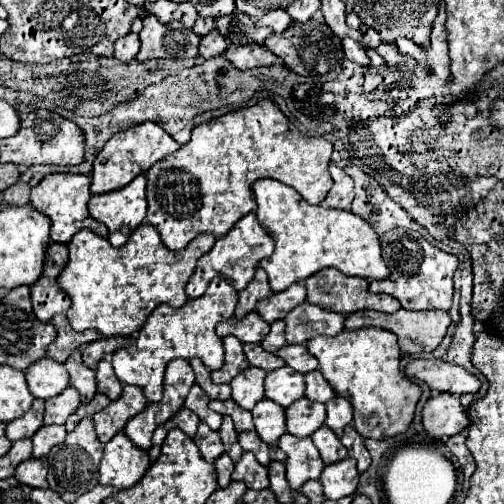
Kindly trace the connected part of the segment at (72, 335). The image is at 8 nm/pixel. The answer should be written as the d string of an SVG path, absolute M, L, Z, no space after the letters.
M58 314L52 318L52 324L56 326L56 340L48 346L48 356L58 360L58 362L66 362L66 358L80 346L86 342L94 342L100 338L100 334L96 330L86 330L86 332L76 332L72 330L70 322L66 320L64 314Z

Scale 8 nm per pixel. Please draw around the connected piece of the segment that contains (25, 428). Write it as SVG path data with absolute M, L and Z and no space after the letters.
M36 398L32 404L32 410L28 410L28 414L22 414L20 418L16 418L16 422L6 424L6 438L14 442L20 438L34 436L34 432L42 426L42 416L44 416L44 402L40 402Z

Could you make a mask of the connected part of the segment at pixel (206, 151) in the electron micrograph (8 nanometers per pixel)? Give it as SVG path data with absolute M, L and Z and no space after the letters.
M260 100L254 106L246 106L234 112L228 112L210 122L198 124L192 130L192 138L180 146L168 158L152 164L146 172L146 198L148 198L148 216L146 222L152 224L166 248L182 250L194 240L200 232L210 232L216 238L224 236L242 216L256 208L252 194L252 184L258 178L276 178L300 192L300 196L310 204L320 204L328 190L332 188L332 176L328 172L332 144L326 138L310 138L312 144L292 142L288 134L288 118L272 100Z

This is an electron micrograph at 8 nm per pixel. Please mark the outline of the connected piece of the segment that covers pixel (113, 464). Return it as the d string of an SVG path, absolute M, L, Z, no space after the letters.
M118 432L104 450L100 464L100 484L114 486L116 490L130 488L144 476L150 466L146 450L134 446L124 432Z

